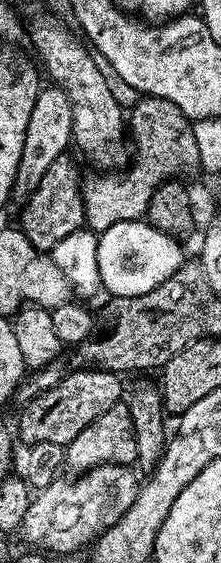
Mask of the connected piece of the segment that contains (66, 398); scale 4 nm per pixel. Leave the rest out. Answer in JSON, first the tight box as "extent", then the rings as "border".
{"extent":[18,369,123,445],"border":[[[82,369],[63,374],[62,379],[52,389],[36,396],[25,404],[22,416],[18,419],[18,431],[22,434],[23,444],[29,445],[40,441],[68,444],[100,413],[112,409],[123,398],[122,383],[117,374],[101,369]]]}

